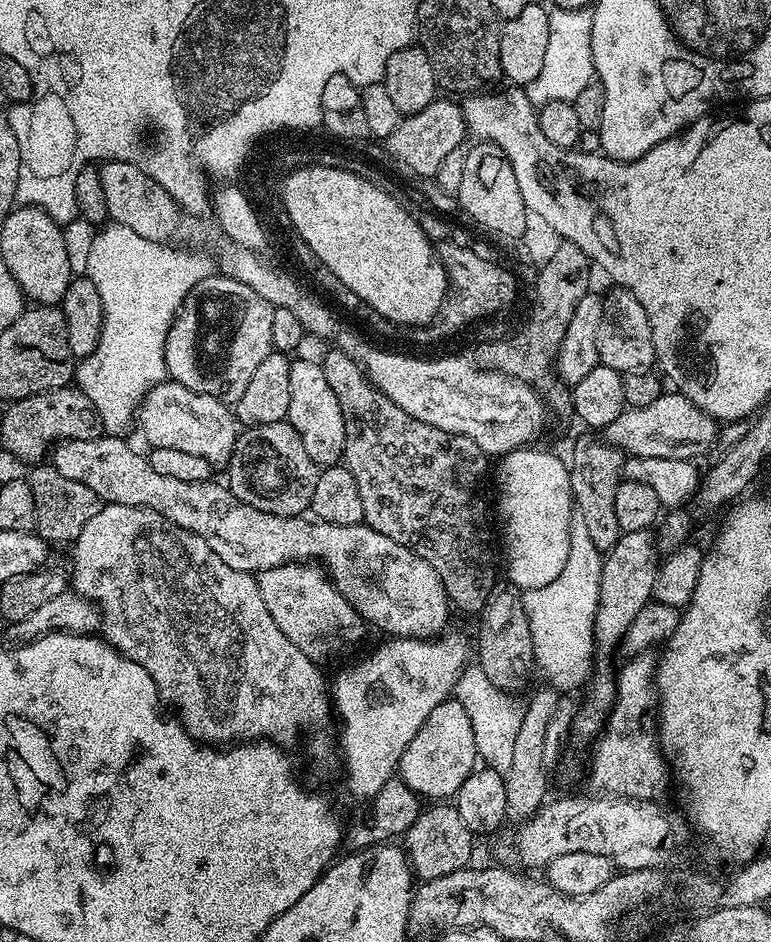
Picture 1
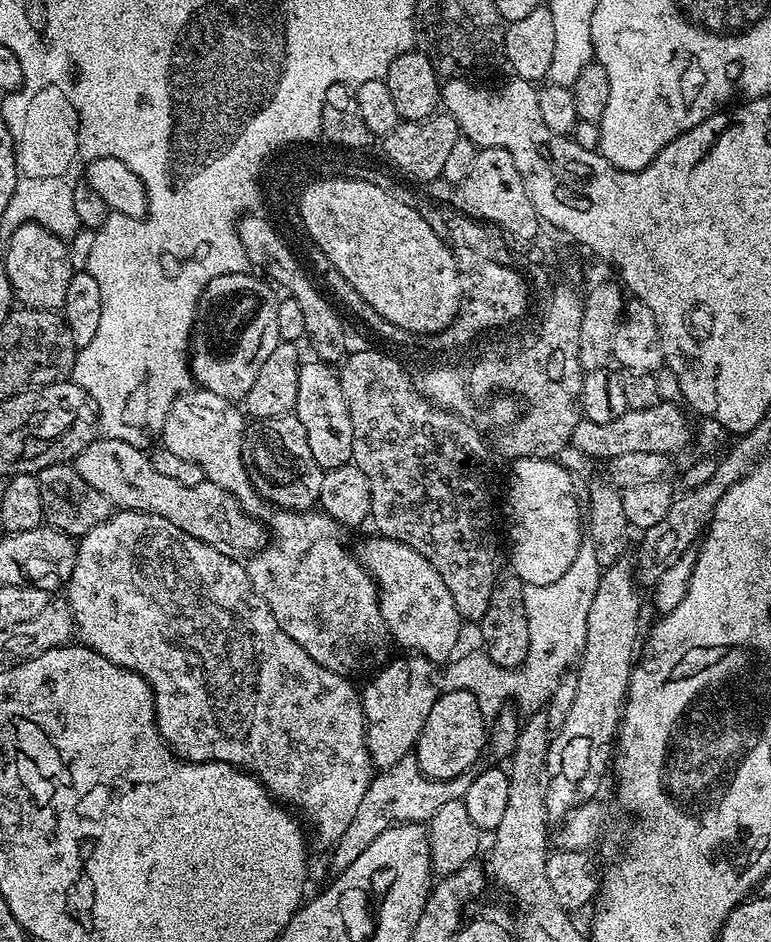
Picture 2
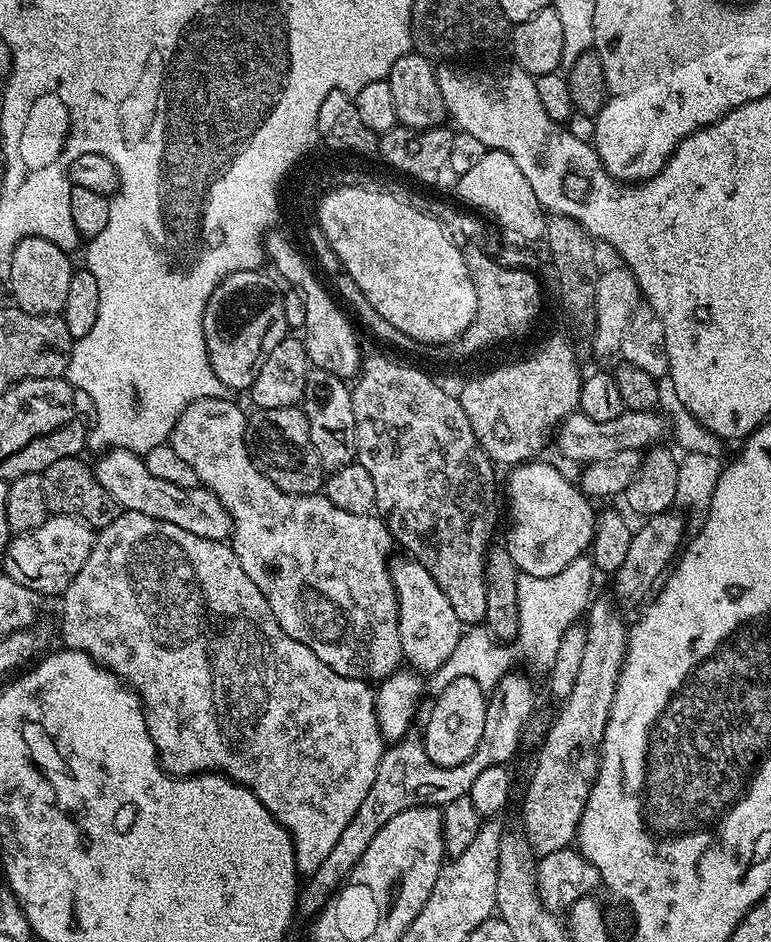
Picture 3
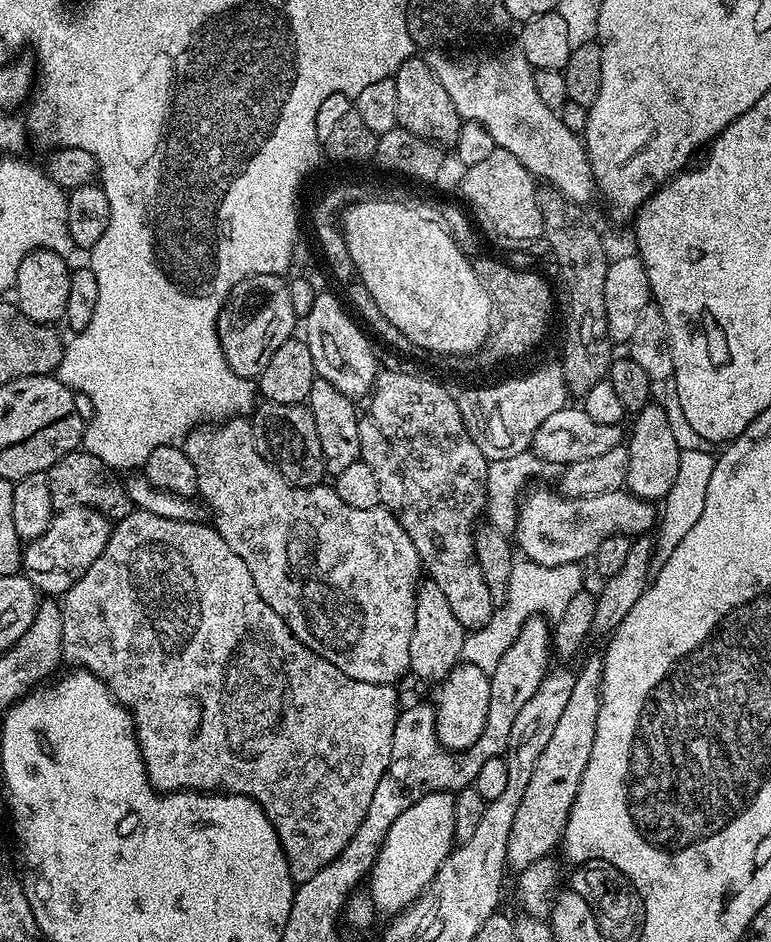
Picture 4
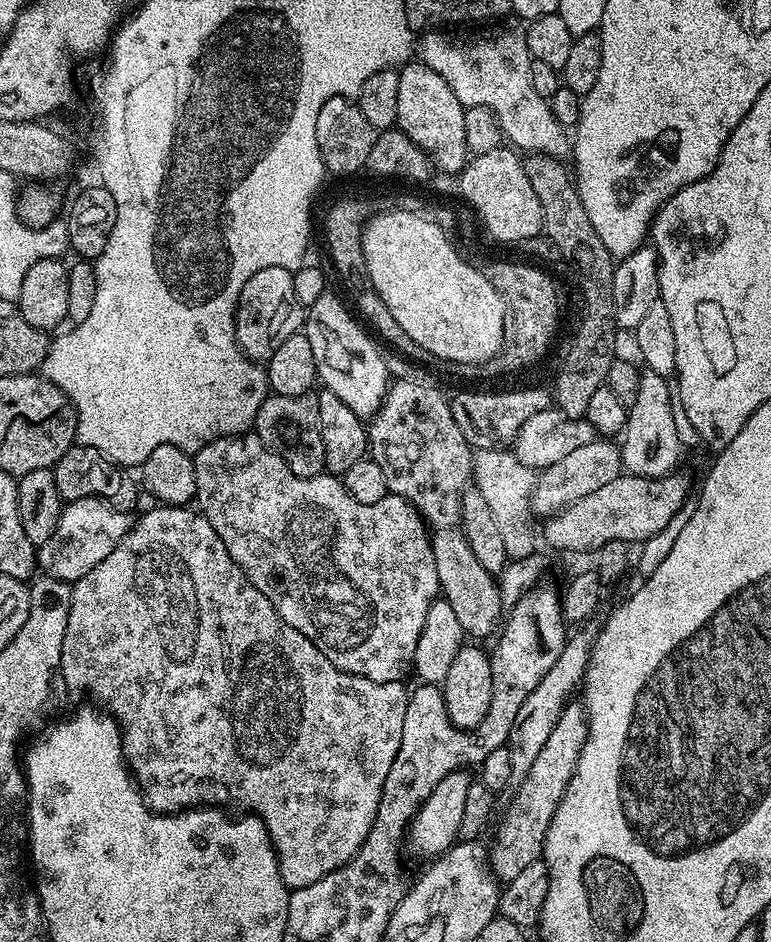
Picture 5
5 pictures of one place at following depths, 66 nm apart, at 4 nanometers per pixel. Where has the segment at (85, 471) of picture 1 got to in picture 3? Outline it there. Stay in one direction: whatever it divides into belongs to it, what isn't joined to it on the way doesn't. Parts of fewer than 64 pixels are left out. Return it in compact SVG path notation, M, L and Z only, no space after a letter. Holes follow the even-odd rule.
M114 448L101 456L104 457L94 464L96 481L106 490L106 494L110 494L110 498L114 498L114 502L120 504L123 511L146 514L146 518L170 522L170 526L190 530L190 534L198 534L198 538L227 541L231 537L230 514L209 488L183 488L174 486L174 482L162 482L162 478L154 478L154 474L146 470L143 459L135 452ZM403 558L391 565L392 585L396 598L400 601L398 628L402 638L404 660L415 671L421 674L431 674L454 654L454 646L458 646L462 635L462 625L458 614L454 614L454 606L450 606L450 598L442 594L442 586L434 582L434 574L426 570L418 561Z

